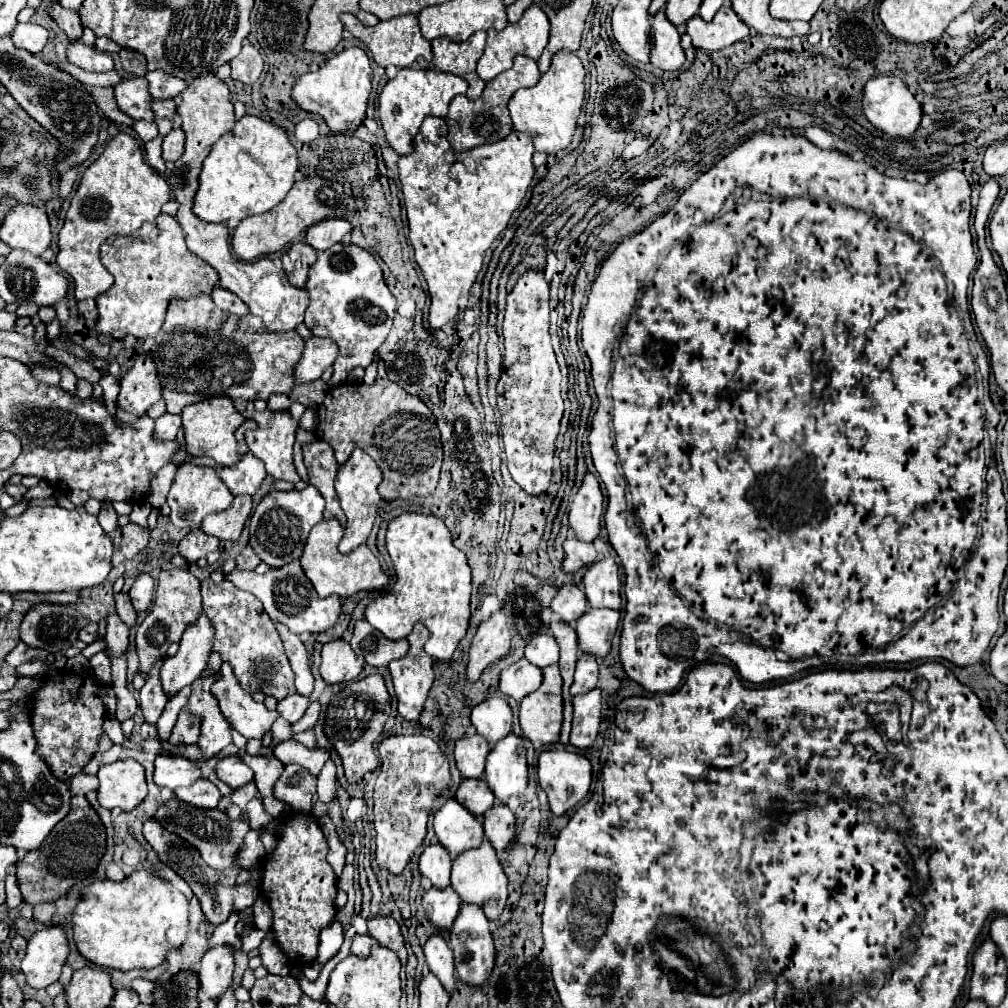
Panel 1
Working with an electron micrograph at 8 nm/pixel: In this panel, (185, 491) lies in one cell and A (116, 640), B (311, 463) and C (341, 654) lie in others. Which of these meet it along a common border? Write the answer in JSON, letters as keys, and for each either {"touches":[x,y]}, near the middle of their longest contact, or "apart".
{"A":"apart","B":"apart","C":"apart"}

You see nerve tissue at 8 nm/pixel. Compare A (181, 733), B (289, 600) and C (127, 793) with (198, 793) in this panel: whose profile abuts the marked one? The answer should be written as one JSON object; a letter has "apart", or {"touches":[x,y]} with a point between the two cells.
{"A":"apart","B":"apart","C":"apart"}

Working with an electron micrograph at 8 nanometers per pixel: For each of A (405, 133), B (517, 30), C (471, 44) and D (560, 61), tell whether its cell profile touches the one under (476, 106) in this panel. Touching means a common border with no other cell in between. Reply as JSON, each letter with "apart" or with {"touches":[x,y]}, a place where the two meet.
{"A":{"touches":[450,101]},"B":{"touches":[512,64]},"C":{"touches":[476,97]},"D":{"touches":[511,97]}}

